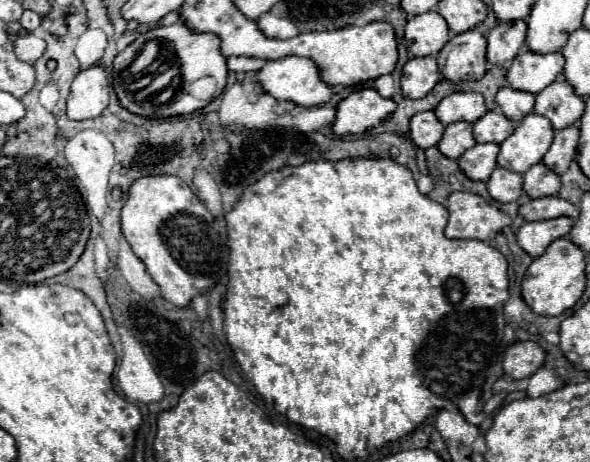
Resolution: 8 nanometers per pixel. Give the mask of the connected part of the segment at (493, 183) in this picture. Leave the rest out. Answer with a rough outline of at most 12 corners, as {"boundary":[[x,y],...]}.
{"boundary":[[496,167],[488,193],[500,203],[524,195],[524,175]]}

